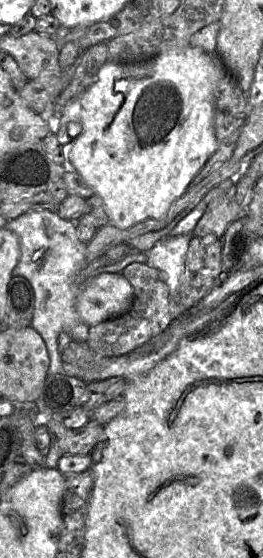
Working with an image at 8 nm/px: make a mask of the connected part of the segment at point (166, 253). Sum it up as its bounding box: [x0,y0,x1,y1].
[98,234,192,294]

